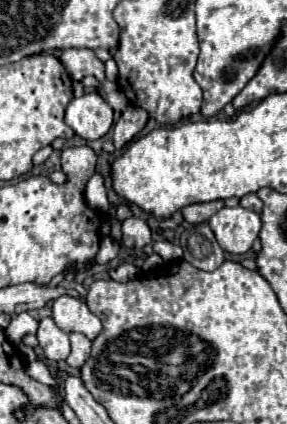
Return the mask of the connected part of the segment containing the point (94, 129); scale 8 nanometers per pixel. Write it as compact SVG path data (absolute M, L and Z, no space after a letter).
M87 92L81 98L73 98L65 112L65 124L73 128L83 140L103 138L113 124L111 106L97 92Z

